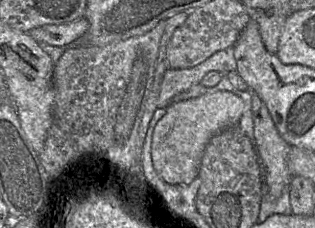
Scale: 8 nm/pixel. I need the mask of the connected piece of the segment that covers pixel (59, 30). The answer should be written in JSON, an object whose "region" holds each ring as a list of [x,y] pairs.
{"region":[[[79,18],[63,24],[47,24],[30,30],[29,35],[37,42],[67,47],[82,38],[89,29],[89,21]]]}

